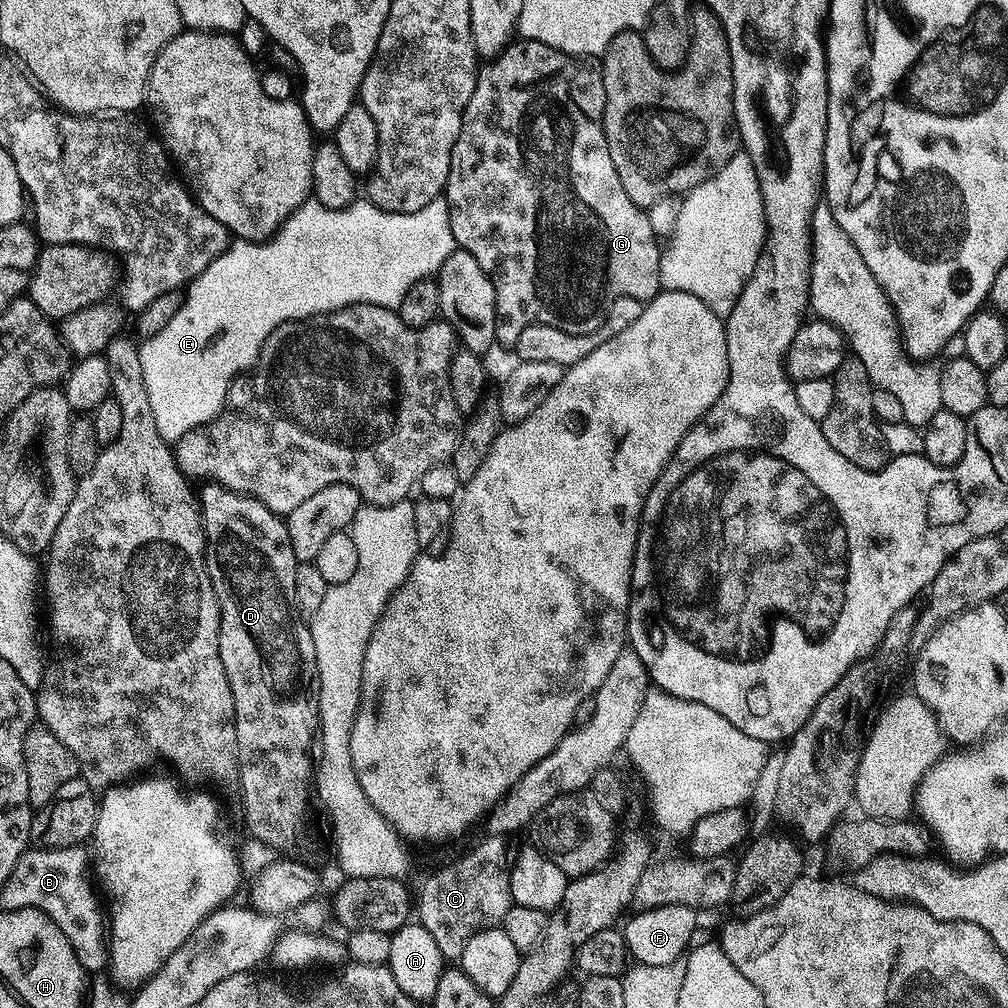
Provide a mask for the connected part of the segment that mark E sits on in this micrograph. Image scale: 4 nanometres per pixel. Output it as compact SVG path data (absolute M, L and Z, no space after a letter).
M443 195L434 197L426 206L422 206L422 210L410 214L387 212L367 198L357 198L353 200L349 208L342 210L330 210L326 206L322 206L322 202L309 198L304 201L302 206L298 206L298 210L294 210L294 214L290 214L290 218L284 220L284 224L275 235L268 237L267 240L257 242L233 239L228 247L214 258L214 262L210 262L206 266L206 270L202 270L202 274L195 276L192 283L187 285L184 301L178 314L174 314L174 318L170 318L170 322L166 322L166 326L162 326L162 330L158 330L158 334L154 334L154 338L140 344L142 374L146 378L146 394L150 397L150 407L154 409L154 426L158 426L158 434L162 434L164 440L177 442L183 439L188 432L194 432L201 426L212 423L225 407L228 399L228 387L231 386L232 381L237 376L255 369L266 338L270 338L270 334L280 324L288 324L292 320L311 320L313 316L336 312L339 308L350 307L351 304L377 304L383 308L399 309L402 298L406 298L406 290L410 290L410 286L414 282L435 277L440 271L442 262L446 262L448 255L456 249L456 239L450 230L448 202Z

